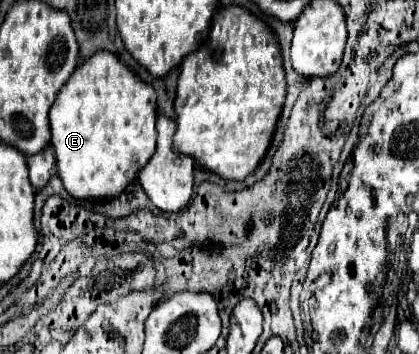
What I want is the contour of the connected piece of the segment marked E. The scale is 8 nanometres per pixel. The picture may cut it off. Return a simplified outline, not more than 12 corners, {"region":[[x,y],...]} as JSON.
{"region":[[112,52],[50,108],[72,198],[116,198],[156,150],[156,92]]}

